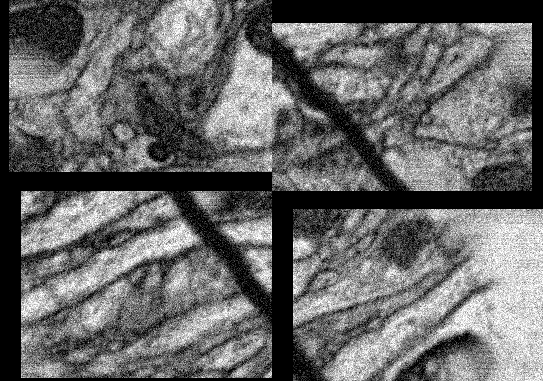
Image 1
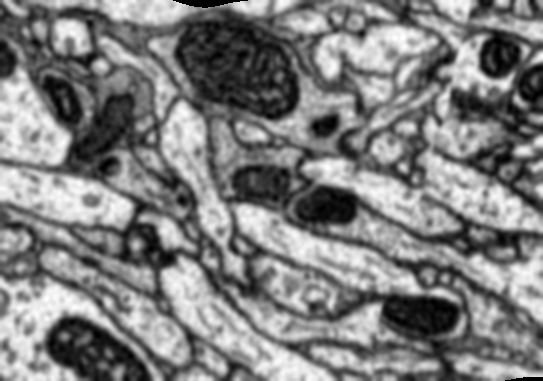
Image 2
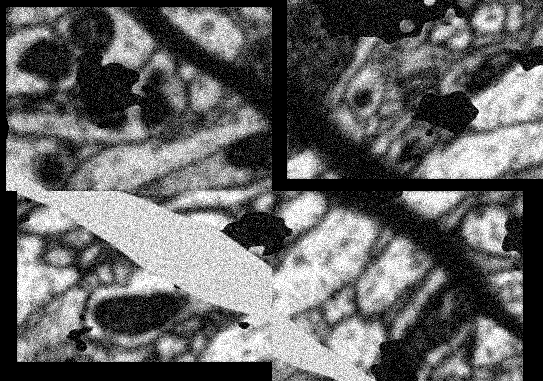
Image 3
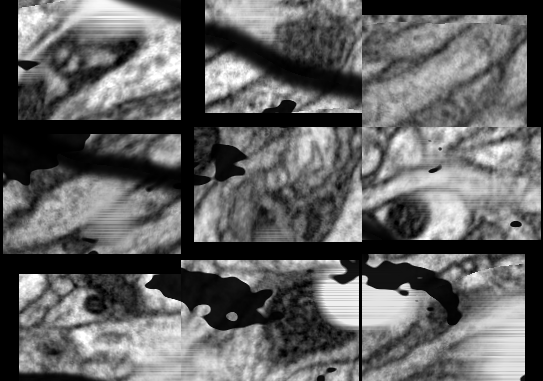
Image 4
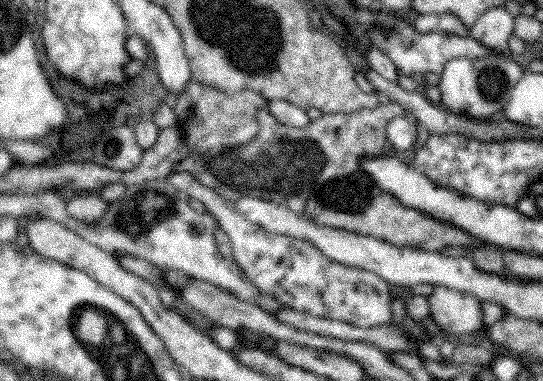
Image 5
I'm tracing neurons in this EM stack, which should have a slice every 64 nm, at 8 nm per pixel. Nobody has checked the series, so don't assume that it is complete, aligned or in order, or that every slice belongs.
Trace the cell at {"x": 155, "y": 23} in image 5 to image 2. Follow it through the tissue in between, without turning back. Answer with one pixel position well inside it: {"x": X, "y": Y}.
{"x": 184, "y": 139}

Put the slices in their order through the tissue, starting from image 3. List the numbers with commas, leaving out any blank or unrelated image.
3, 2, 4, 1, 5

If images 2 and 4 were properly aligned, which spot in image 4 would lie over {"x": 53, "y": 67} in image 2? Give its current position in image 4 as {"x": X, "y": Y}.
{"x": 327, "y": 183}

